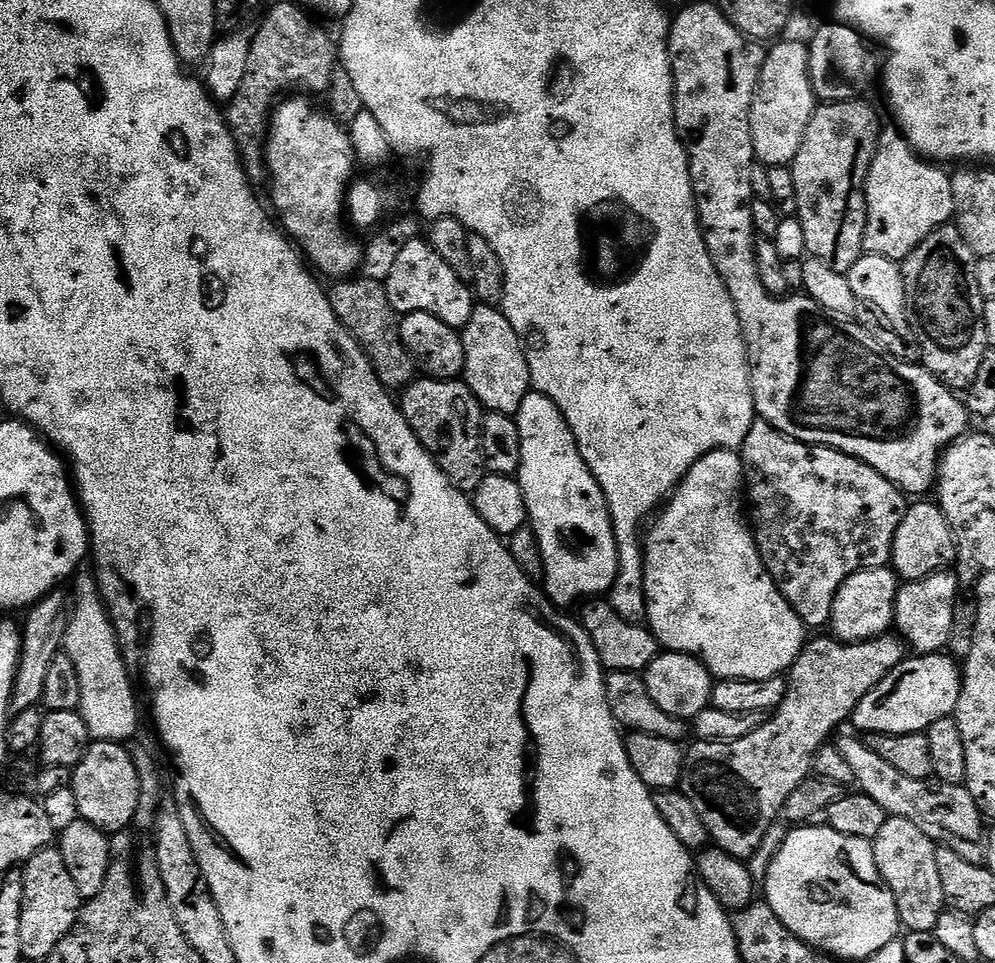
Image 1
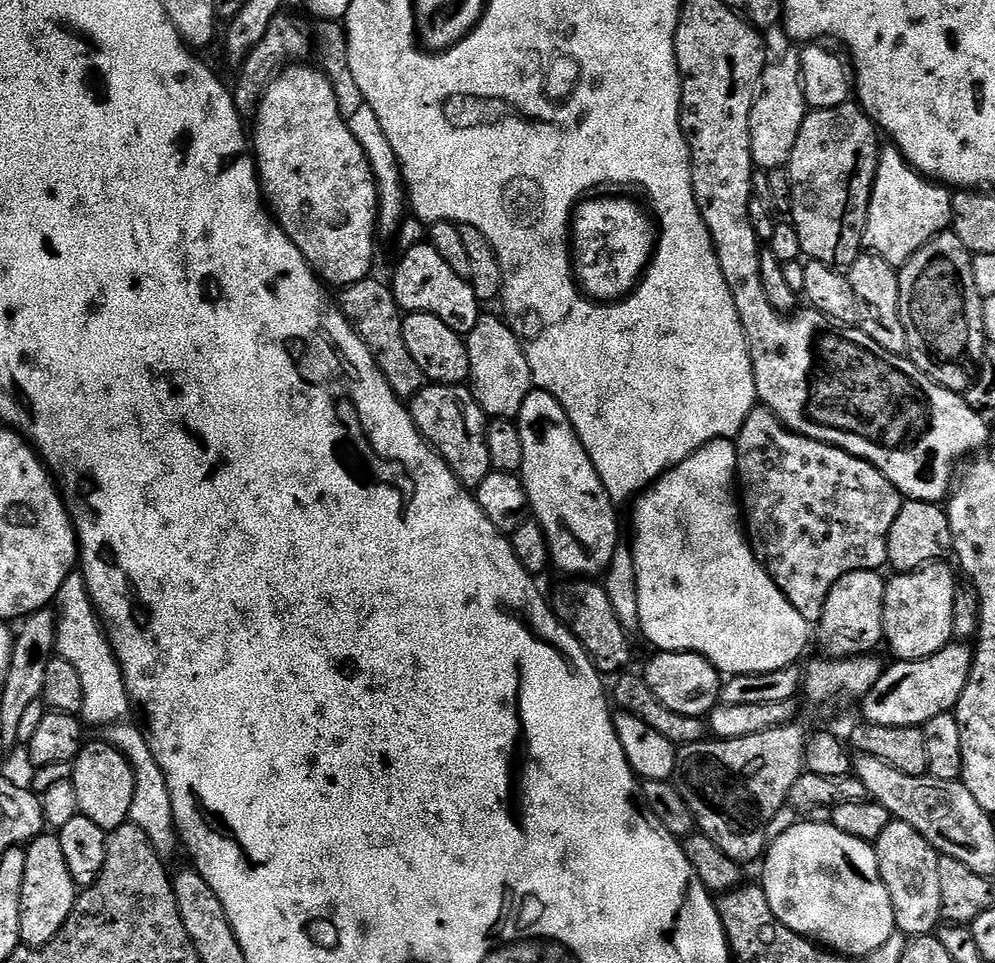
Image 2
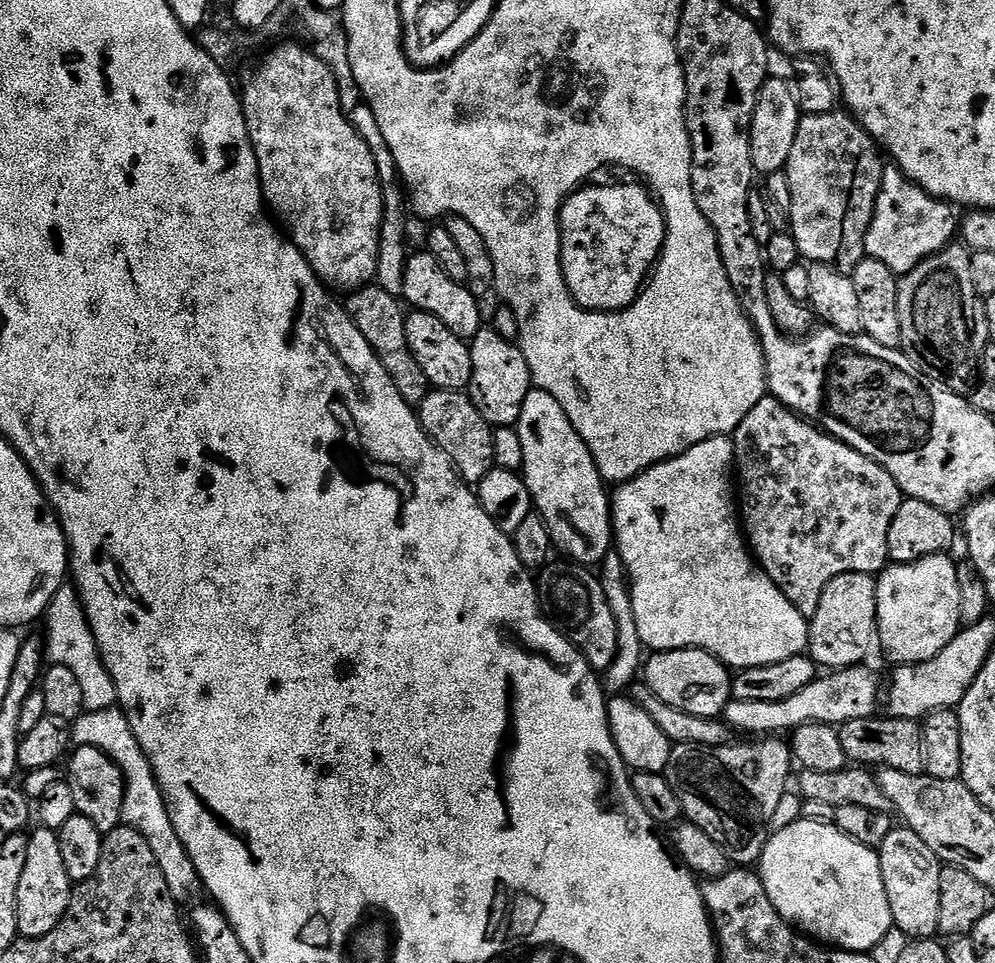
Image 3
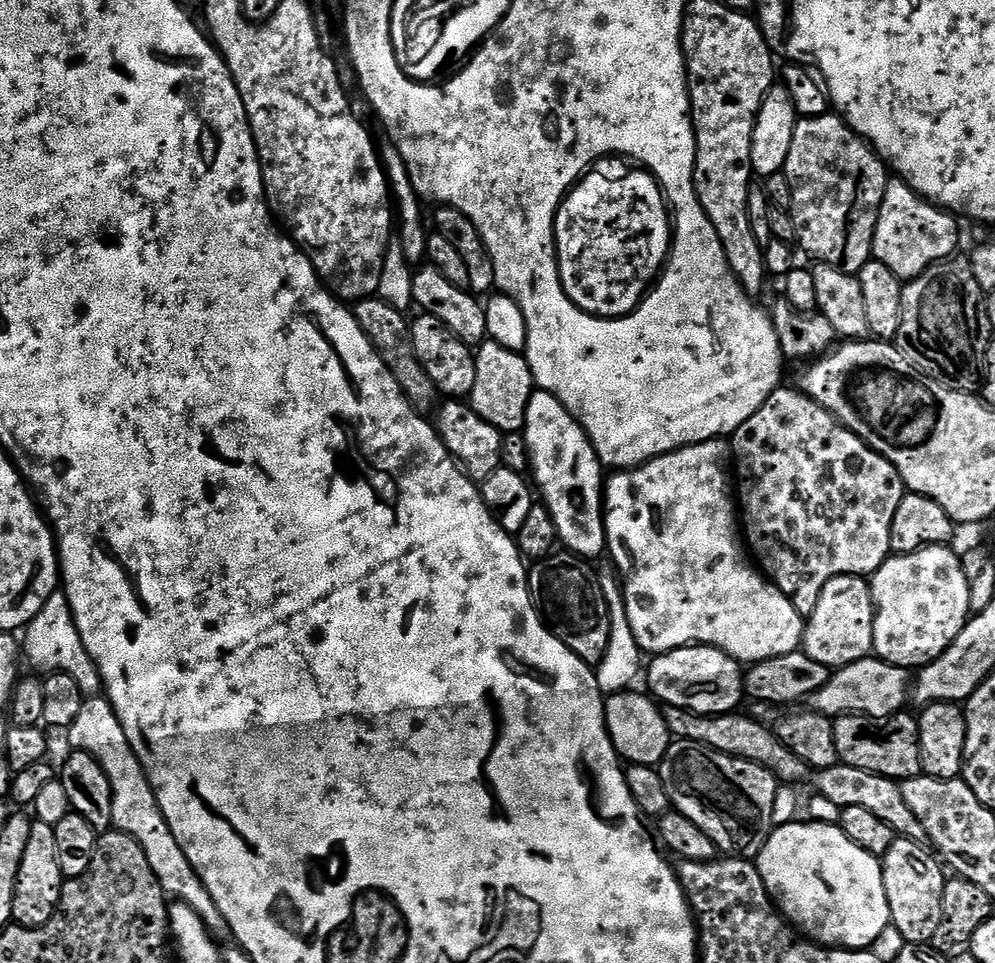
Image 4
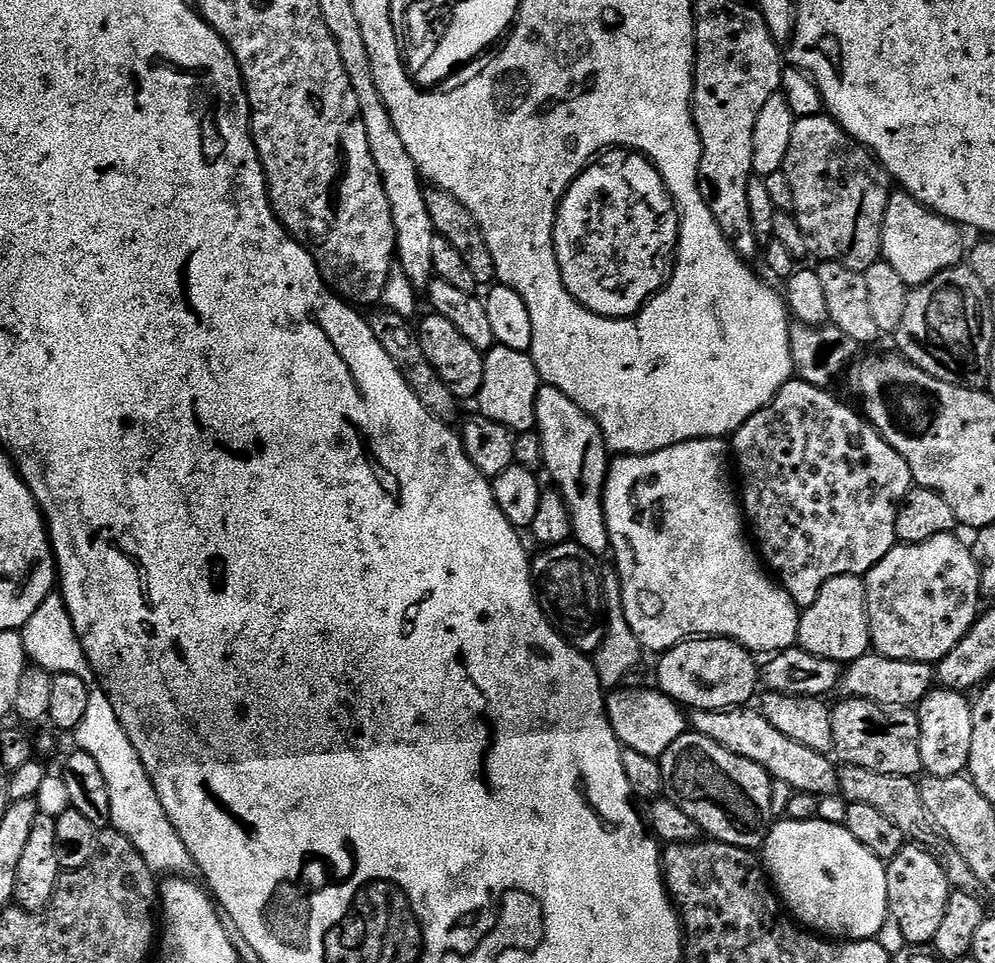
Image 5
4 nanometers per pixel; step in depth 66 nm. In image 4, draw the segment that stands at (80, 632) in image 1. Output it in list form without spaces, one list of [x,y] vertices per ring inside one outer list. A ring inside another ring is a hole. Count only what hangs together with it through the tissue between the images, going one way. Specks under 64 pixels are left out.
[[[57,590],[48,599],[46,606],[38,610],[38,614],[28,623],[28,627],[23,629],[22,656],[25,661],[29,660],[38,671],[44,672],[40,674],[61,672],[74,678],[74,682],[78,682],[78,686],[84,691],[85,697],[101,695],[100,672],[96,668],[96,663],[90,658],[86,646],[82,644],[70,602],[64,597],[63,591]]]

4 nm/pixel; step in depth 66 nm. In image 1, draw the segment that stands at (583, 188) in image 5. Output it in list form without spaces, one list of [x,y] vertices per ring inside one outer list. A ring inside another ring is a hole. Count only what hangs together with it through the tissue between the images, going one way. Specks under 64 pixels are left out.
[[[616,202],[589,203],[583,210],[581,235],[576,246],[584,278],[591,288],[614,287],[619,290],[628,285],[628,280],[632,277],[631,264],[647,259],[650,254],[653,227],[649,221],[638,219],[632,211],[624,209]]]

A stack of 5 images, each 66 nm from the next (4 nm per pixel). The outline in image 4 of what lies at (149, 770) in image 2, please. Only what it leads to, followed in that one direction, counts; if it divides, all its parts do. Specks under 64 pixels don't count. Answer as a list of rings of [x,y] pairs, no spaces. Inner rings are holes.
[[[103,695],[85,699],[81,713],[78,718],[74,718],[66,736],[73,749],[89,752],[106,770],[114,794],[112,828],[117,832],[130,834],[130,838],[134,838],[134,842],[138,842],[138,846],[146,850],[146,860],[150,862],[150,868],[154,870],[158,882],[169,897],[191,906],[204,919],[209,932],[217,937],[227,937],[229,931],[226,918],[218,910],[214,898],[210,898],[210,890],[206,890],[194,866],[190,866],[190,858],[186,858],[182,846],[178,846],[174,839],[174,834],[170,834],[170,826],[166,826],[166,818],[158,806],[154,790],[126,738],[126,730],[122,730],[122,722],[118,722],[111,702]]]

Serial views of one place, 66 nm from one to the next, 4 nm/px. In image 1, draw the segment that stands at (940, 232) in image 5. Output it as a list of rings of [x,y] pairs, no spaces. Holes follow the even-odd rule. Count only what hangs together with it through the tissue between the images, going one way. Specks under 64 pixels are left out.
[[[889,126],[881,131],[880,137],[876,139],[876,153],[868,167],[868,176],[864,179],[864,205],[868,211],[864,231],[865,253],[903,262],[919,244],[930,238],[930,234],[934,234],[934,230],[938,230],[955,217],[952,178],[947,171],[944,173],[940,168],[943,167],[916,153],[899,128]]]

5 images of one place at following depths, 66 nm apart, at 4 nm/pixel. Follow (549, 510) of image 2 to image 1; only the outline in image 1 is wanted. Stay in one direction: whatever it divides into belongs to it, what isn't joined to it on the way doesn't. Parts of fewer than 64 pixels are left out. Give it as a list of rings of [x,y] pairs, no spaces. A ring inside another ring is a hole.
[[[535,390],[529,391],[528,396],[522,398],[522,406],[518,406],[514,419],[518,426],[518,438],[520,439],[518,479],[526,502],[528,524],[534,530],[538,538],[538,546],[542,550],[543,591],[557,606],[576,603],[579,605],[581,602],[603,597],[611,592],[614,578],[620,572],[618,546],[614,538],[612,515],[606,498],[594,474],[590,474],[566,418],[560,413],[558,406],[550,402],[550,398],[541,396]]]

